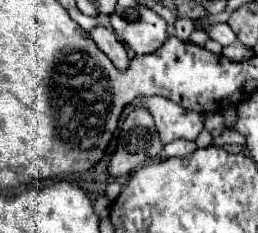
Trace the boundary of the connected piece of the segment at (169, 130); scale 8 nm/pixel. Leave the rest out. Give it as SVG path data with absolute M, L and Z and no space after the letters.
M150 96L144 100L144 106L154 116L156 128L160 132L160 140L164 144L178 138L196 140L196 136L204 128L204 116L200 116L198 112L188 112L186 108L180 108L180 104L172 100Z

